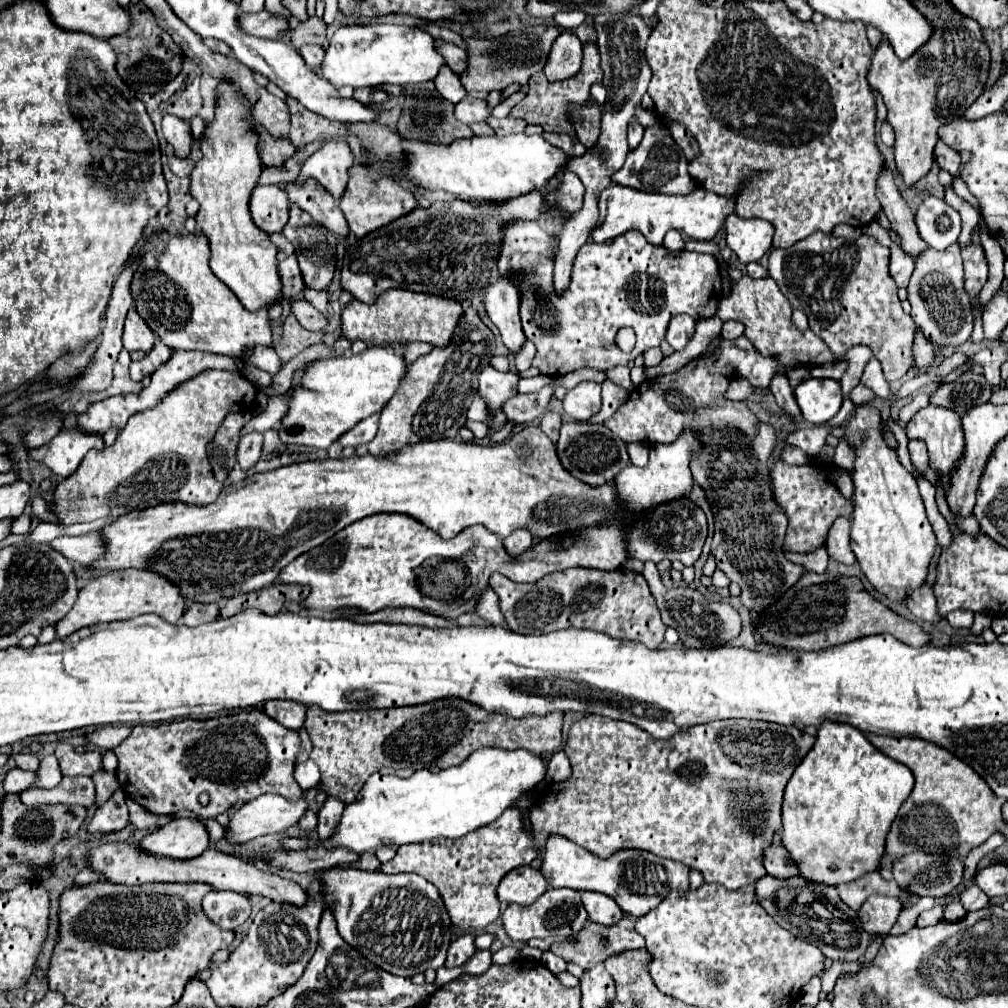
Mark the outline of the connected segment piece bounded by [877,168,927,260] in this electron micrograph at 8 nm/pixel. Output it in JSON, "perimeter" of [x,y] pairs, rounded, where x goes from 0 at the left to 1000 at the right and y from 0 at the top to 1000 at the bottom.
{"perimeter":[[[878,167],[876,175],[872,175],[870,196],[876,204],[876,210],[880,212],[882,220],[884,220],[884,228],[888,228],[894,236],[896,250],[902,252],[906,258],[910,258],[920,248],[920,242],[912,236],[910,224],[906,218],[906,210],[900,204],[900,200],[896,198],[896,194],[892,192],[882,167]]]}

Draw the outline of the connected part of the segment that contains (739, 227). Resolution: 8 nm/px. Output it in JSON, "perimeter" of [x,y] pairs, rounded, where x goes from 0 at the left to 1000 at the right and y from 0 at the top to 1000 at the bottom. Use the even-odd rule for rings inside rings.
{"perimeter":[[[725,212],[719,220],[721,244],[731,252],[733,260],[751,260],[765,246],[767,224],[757,216],[737,218]]]}

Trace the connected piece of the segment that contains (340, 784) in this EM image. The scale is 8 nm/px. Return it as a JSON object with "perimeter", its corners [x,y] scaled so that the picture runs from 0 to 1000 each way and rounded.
{"perimeter":[[[438,692],[416,700],[402,702],[322,706],[307,700],[303,722],[311,736],[309,754],[316,760],[318,774],[301,790],[311,800],[316,786],[348,796],[362,774],[380,760],[400,762],[410,758],[432,758],[436,762],[453,760],[473,742],[525,744],[531,750],[557,744],[559,740],[559,706],[551,704],[539,710],[501,712],[477,704],[459,692]]]}

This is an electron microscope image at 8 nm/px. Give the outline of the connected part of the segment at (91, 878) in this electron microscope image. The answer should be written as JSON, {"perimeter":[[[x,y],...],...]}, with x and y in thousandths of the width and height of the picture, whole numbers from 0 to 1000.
{"perimeter":[[[82,861],[74,869],[76,879],[84,879],[84,877],[90,877],[90,875],[106,875],[106,869],[98,869],[98,865],[90,865],[90,861]]]}

